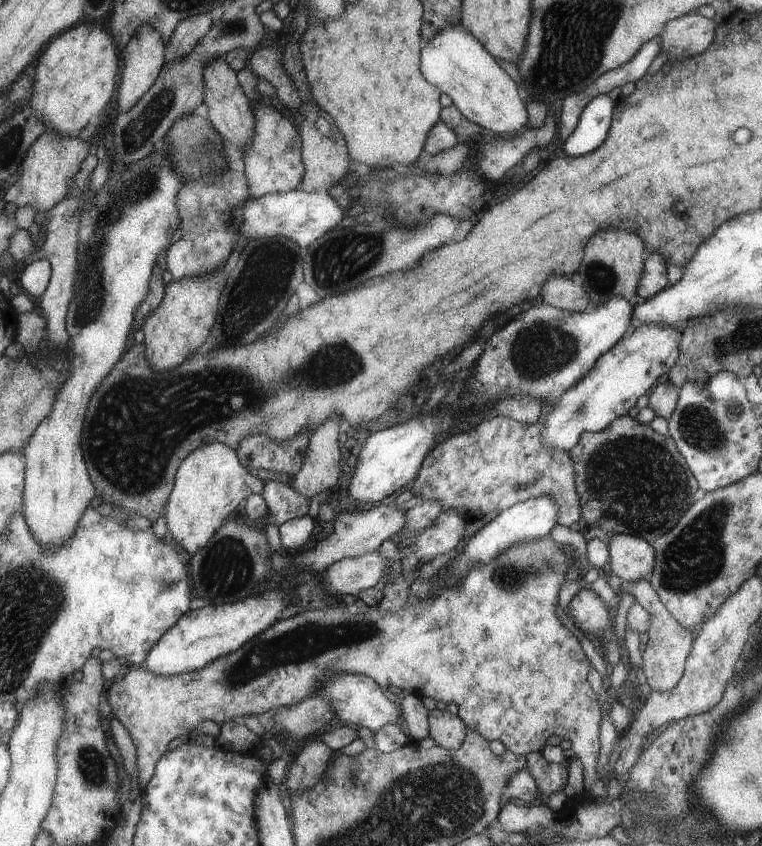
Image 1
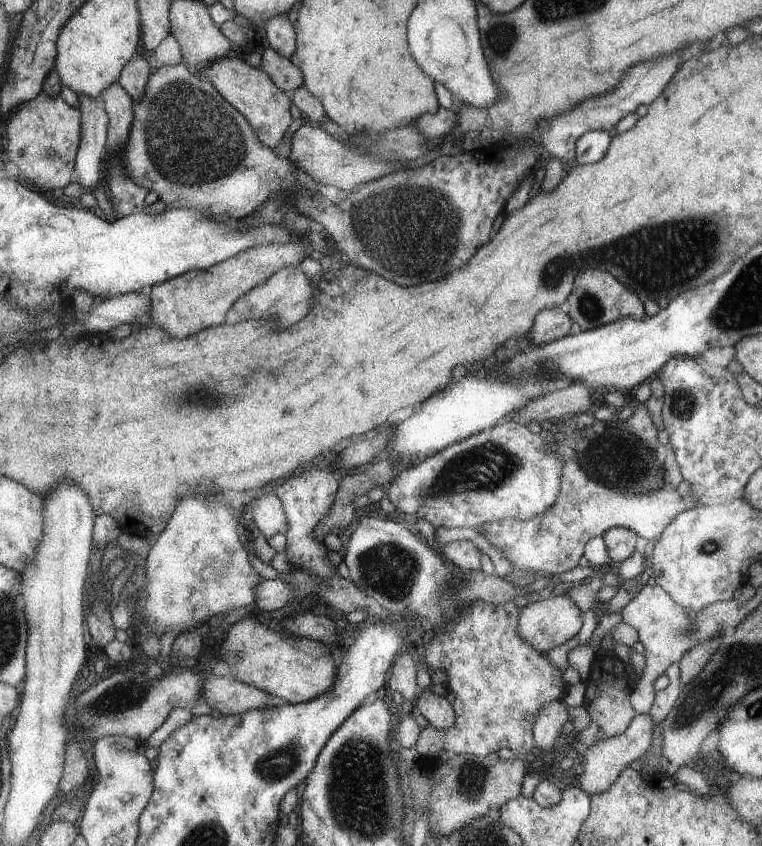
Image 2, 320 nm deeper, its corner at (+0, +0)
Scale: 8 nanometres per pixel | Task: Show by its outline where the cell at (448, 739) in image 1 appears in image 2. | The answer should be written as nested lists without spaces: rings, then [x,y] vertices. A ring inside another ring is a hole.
[[[428,688],[420,690],[413,700],[418,712],[433,728],[446,729],[455,722],[455,711],[445,695],[436,695]]]

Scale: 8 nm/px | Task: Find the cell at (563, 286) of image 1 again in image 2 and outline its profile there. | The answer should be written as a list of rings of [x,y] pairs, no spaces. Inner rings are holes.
[[[565,307],[541,309],[527,342],[532,345],[532,348],[535,348],[564,337],[573,330],[574,326],[569,315],[565,312]]]

